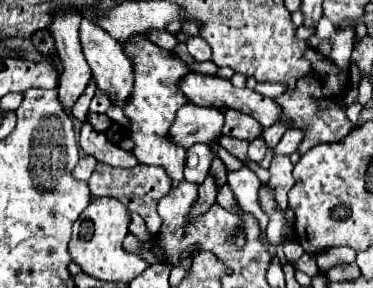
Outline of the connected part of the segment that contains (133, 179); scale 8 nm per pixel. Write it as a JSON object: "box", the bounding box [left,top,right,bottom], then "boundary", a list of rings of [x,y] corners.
{"box":[87,164,171,236],"boundary":[[[97,164],[93,174],[91,174],[91,182],[87,180],[91,192],[95,196],[115,196],[119,198],[131,212],[139,214],[151,236],[155,236],[159,232],[159,226],[161,226],[161,218],[157,214],[157,202],[169,194],[171,190],[171,176],[167,176],[167,172],[163,172],[163,168],[147,168],[147,166],[135,166],[135,168],[113,168],[113,166],[107,166],[107,164]]]}

